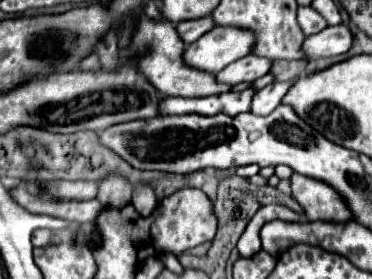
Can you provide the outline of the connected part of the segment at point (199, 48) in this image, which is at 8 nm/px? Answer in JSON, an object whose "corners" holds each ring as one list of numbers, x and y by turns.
{"corners":[[231,26,213,28,199,40,187,44,183,52,183,62,195,70,217,74,227,64,247,56,255,38,247,30,235,30]]}

